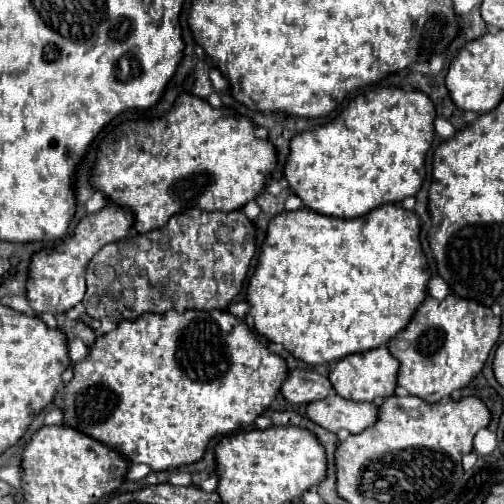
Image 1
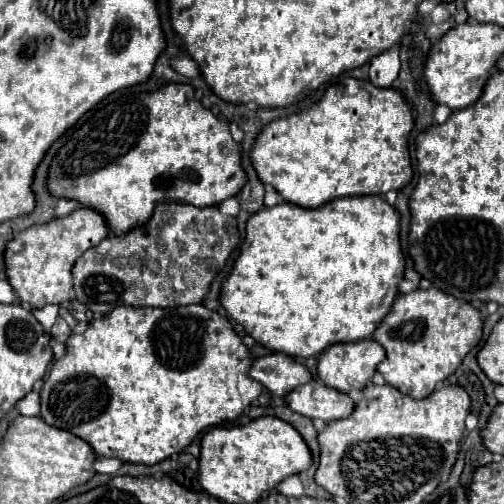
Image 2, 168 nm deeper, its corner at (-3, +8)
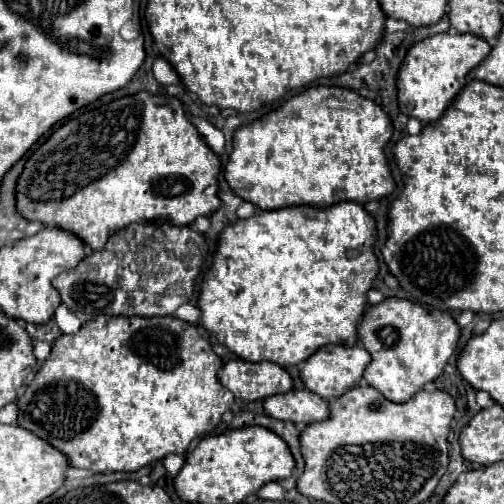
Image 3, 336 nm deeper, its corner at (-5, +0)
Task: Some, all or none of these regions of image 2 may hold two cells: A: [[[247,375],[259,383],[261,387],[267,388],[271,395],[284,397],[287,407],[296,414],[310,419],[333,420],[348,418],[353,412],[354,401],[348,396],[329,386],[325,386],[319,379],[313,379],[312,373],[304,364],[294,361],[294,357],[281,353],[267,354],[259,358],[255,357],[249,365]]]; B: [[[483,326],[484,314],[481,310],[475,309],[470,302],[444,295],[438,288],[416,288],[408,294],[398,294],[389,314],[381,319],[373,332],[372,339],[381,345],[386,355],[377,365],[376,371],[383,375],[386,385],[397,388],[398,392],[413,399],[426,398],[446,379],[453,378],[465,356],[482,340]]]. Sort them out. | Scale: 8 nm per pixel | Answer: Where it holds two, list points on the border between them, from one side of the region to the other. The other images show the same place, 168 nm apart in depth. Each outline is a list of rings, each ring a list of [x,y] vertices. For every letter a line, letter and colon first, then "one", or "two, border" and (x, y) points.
A: two, border (312, 378), (306, 383), (293, 387), (283, 396)
B: one

